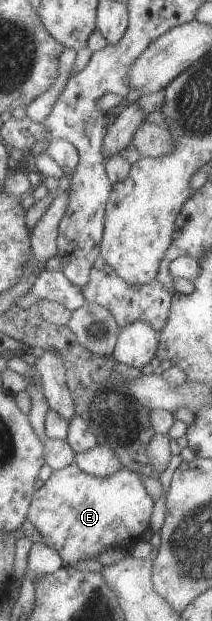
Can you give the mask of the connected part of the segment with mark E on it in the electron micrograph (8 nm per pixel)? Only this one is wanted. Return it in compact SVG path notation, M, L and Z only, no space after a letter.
M76 462L62 469L54 470L44 485L35 491L28 520L33 524L43 542L53 547L62 556L66 567L73 567L81 560L94 560L99 554L119 548L130 553L133 546L143 541L145 532L151 526L155 500L147 492L141 474L133 469L123 468L108 477L98 477L85 472Z

